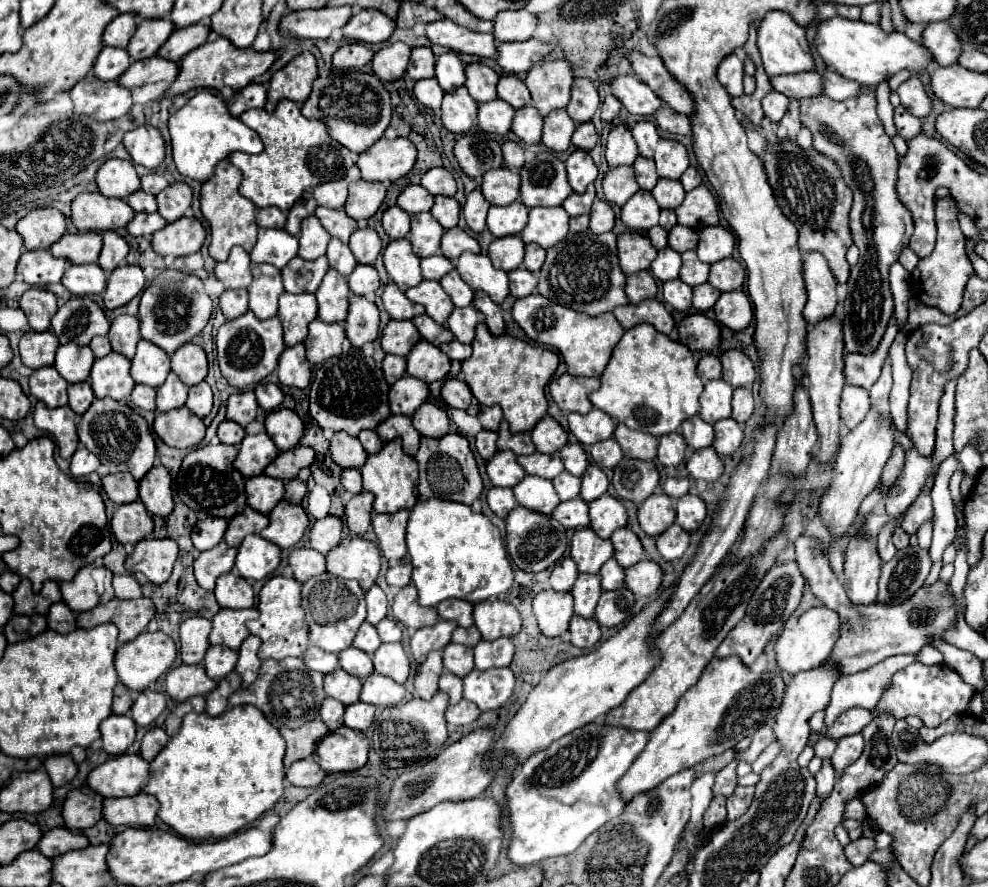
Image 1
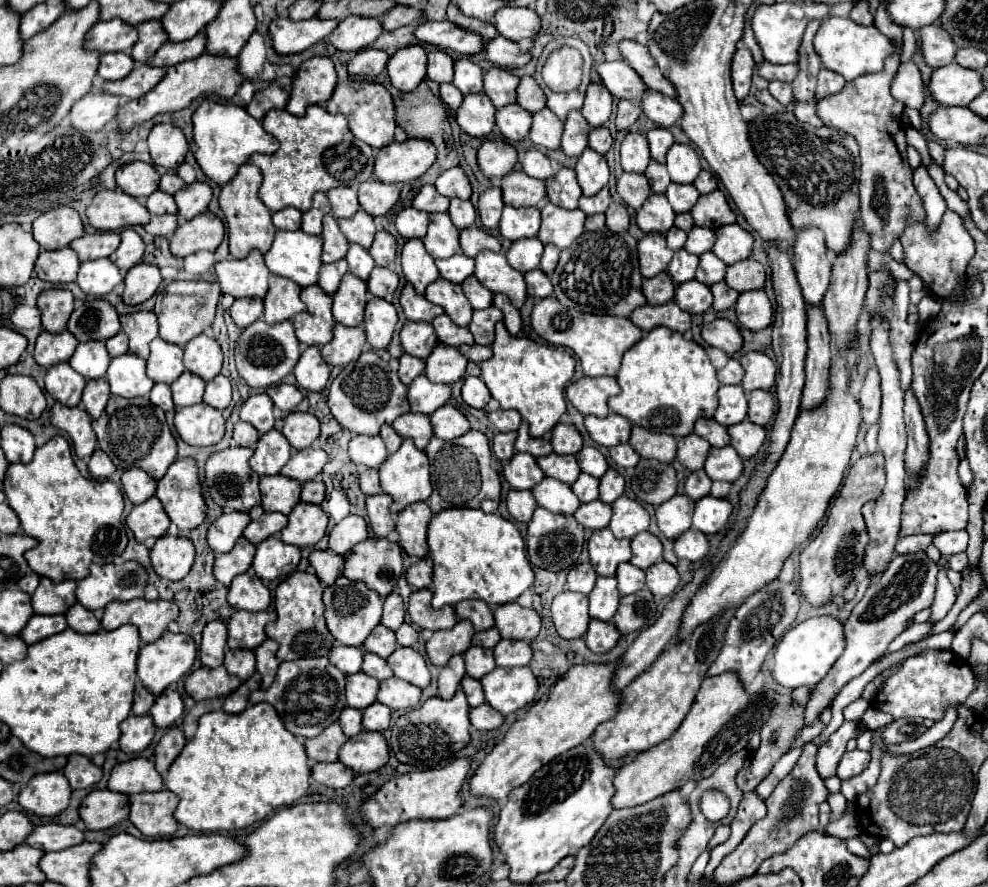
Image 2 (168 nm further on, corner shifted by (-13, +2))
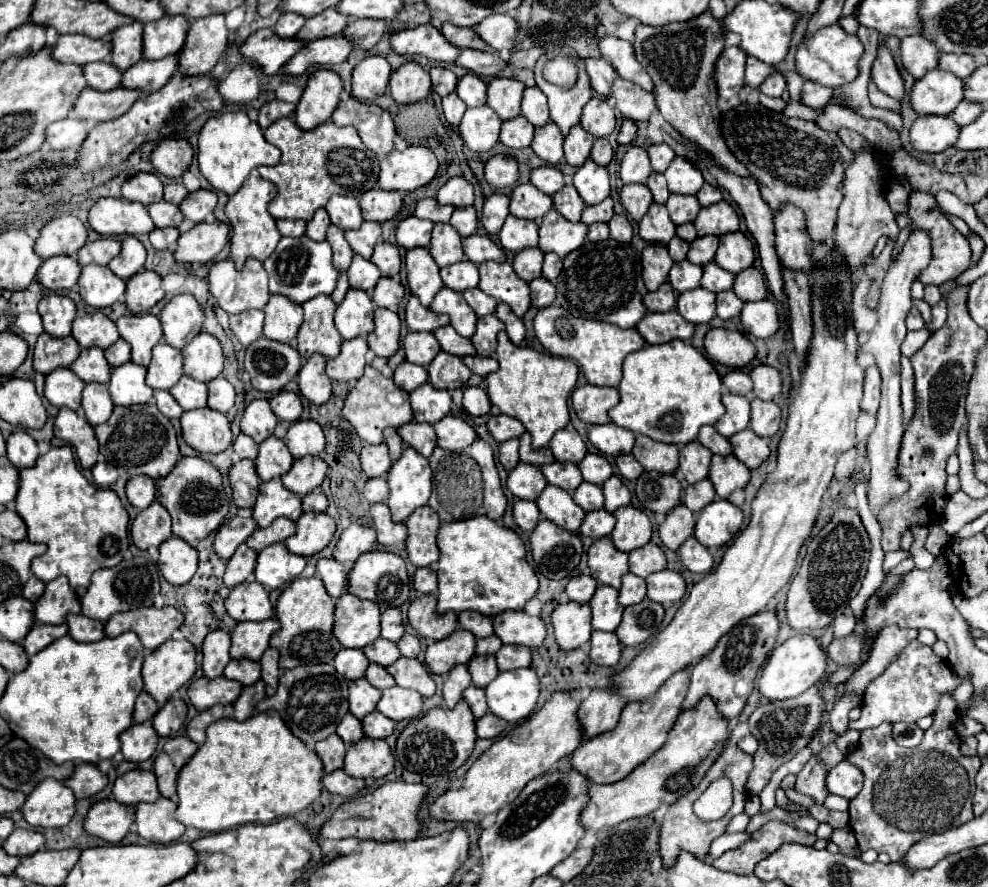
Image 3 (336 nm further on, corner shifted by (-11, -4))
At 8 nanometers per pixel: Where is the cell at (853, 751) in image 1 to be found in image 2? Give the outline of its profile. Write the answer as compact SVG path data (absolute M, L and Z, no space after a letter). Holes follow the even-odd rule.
M854 749L850 753L844 753L840 763L838 763L838 769L836 769L836 775L846 781L846 779L852 779L856 775L860 775L870 763L870 753L868 751L860 751L860 749Z

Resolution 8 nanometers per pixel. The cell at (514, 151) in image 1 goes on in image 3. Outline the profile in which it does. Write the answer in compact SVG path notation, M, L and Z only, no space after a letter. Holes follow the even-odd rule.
M552 165L536 167L530 173L530 183L534 187L538 187L540 191L544 191L546 195L554 195L556 191L560 191L564 187L564 179L562 179L560 169L558 167L552 167Z

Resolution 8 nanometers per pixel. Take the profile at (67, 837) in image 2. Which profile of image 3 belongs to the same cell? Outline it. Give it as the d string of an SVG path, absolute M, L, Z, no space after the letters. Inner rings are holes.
M14 829L12 837L4 843L4 851L18 857L28 857L46 847L46 837L34 829Z

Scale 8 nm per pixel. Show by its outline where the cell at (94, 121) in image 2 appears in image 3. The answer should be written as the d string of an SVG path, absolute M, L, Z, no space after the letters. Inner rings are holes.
M70 115L62 121L52 123L46 129L46 143L50 143L52 149L80 147L84 143L84 137L88 137L88 129L90 125L86 121L80 121Z

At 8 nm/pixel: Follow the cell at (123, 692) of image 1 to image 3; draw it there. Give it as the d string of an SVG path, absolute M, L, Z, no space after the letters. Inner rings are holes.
M140 693L140 697L136 699L136 709L134 709L134 723L144 723L148 719L152 719L158 713L158 703L148 695L148 693Z

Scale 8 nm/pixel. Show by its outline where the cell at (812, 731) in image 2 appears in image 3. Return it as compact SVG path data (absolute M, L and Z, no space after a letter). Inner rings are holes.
M912 641L896 661L888 665L888 669L876 677L864 691L864 703L862 703L862 717L854 723L850 723L850 729L866 729L876 727L884 721L896 723L916 723L918 719L932 715L936 709L936 701L944 693L952 693L960 685L960 677L954 675L950 665L934 655L934 651L928 645L922 645L920 641Z

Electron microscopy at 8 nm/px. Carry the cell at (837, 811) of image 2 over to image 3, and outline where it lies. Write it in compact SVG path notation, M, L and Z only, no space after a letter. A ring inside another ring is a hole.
M844 827L844 829L834 829L830 839L840 847L842 853L854 855L854 849L856 849L856 837L852 835L852 831L850 831L848 827Z

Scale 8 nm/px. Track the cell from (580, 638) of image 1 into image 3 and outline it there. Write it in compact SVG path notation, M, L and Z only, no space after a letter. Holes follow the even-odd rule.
M592 631L592 649L590 649L590 659L596 665L602 667L612 667L620 659L622 645L616 637L616 633L606 633L606 631Z

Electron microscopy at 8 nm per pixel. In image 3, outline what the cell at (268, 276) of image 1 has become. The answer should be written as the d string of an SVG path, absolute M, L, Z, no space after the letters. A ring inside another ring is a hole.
M270 295L264 313L264 337L282 343L292 343L292 339L298 333L298 327L302 325L302 307L292 305L288 297Z

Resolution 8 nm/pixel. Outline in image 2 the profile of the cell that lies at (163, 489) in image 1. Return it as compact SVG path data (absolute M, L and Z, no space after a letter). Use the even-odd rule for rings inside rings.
M176 459L166 471L166 475L158 481L156 497L162 501L170 521L180 531L190 533L192 529L202 525L208 507L202 495L196 459Z

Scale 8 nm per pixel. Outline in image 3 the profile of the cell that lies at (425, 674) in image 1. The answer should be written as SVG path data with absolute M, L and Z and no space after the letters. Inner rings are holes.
M454 665L450 673L444 679L444 701L448 709L454 709L454 705L462 699L462 691L470 685L470 673L466 665Z

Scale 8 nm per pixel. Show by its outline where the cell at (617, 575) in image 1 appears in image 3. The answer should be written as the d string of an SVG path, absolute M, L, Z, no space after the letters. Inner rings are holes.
M626 573L622 577L622 587L620 587L620 605L636 605L646 597L646 581L636 577L634 573Z

